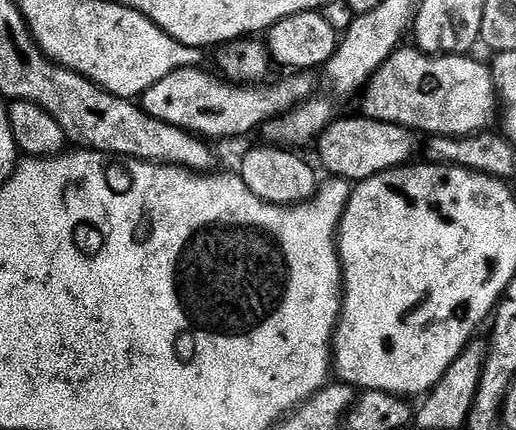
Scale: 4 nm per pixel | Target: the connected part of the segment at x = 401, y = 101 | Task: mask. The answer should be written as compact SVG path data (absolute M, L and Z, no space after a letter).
M398 49L392 56L387 59L376 70L372 77L372 82L366 88L366 96L368 95L368 111L366 111L367 118L377 119L379 123L396 123L399 127L407 127L413 133L421 133L425 131L428 137L476 137L481 133L487 132L488 127L492 123L492 118L497 118L498 115L498 92L496 90L495 78L487 66L483 67L480 63L475 63L472 57L461 57L458 55L449 55L447 57L429 57L419 49L411 49L412 51L404 51L405 49Z

